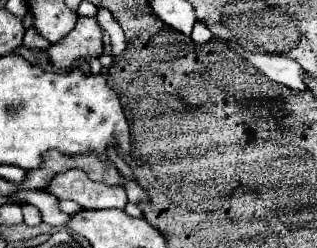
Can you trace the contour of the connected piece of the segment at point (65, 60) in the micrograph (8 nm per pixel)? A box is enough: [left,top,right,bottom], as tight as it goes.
[48,18,102,68]

